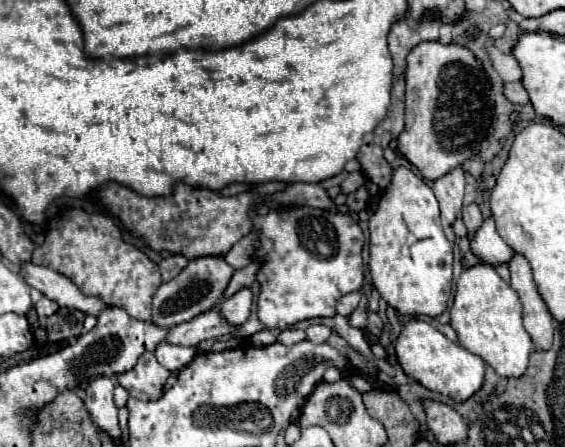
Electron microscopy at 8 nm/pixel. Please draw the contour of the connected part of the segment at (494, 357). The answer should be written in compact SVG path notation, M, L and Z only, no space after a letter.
M476 264L460 274L450 310L450 324L460 344L492 366L498 376L520 378L528 370L534 344L522 324L522 304L516 290L498 276L494 266Z

